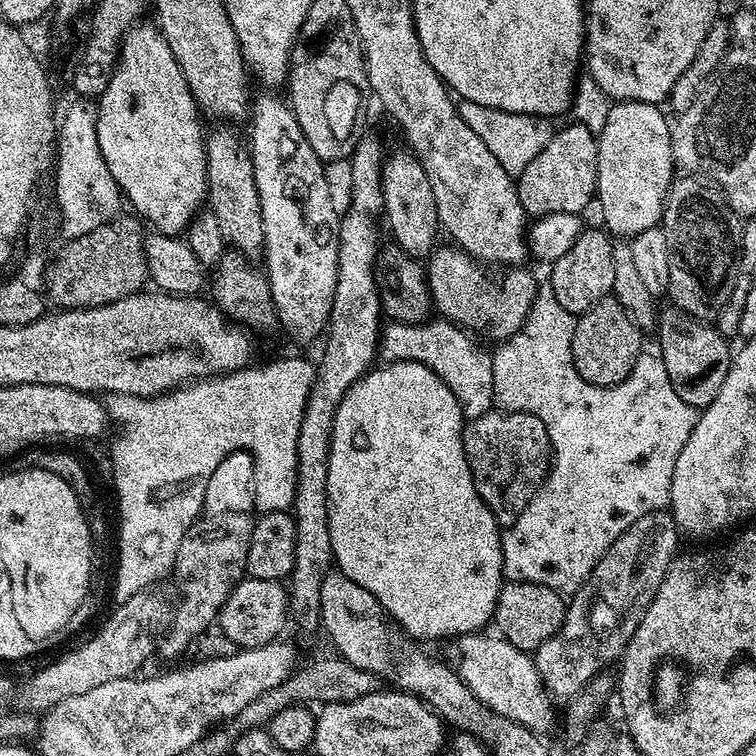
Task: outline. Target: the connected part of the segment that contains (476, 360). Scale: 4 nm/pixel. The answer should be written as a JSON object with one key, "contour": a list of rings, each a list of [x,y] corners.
{"contour":[[[429,318],[422,324],[388,322],[380,334],[378,356],[384,362],[409,360],[434,370],[434,374],[450,386],[454,398],[458,398],[465,421],[470,421],[494,408],[493,353],[483,352],[471,339],[475,340],[465,329],[443,318]]]}

